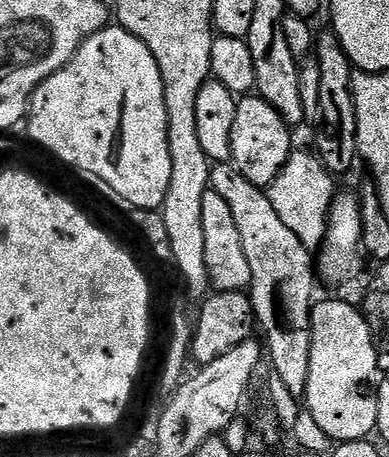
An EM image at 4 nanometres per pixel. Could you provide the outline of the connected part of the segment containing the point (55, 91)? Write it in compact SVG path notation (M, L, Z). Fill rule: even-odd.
M106 26L98 30L91 38L83 41L80 50L58 72L59 75L53 76L53 80L49 80L49 84L45 84L45 88L37 92L33 104L32 137L37 136L37 140L49 144L49 149L61 152L65 160L73 160L75 166L89 168L89 172L97 172L97 176L105 176L105 180L113 184L113 189L121 192L121 196L129 196L129 203L133 210L137 208L160 209L167 198L167 186L171 186L171 150L167 138L167 106L163 98L163 78L159 74L159 66L151 50L147 50L147 46L143 46L143 42L139 42L139 38L135 38L135 34L131 34L126 28Z

